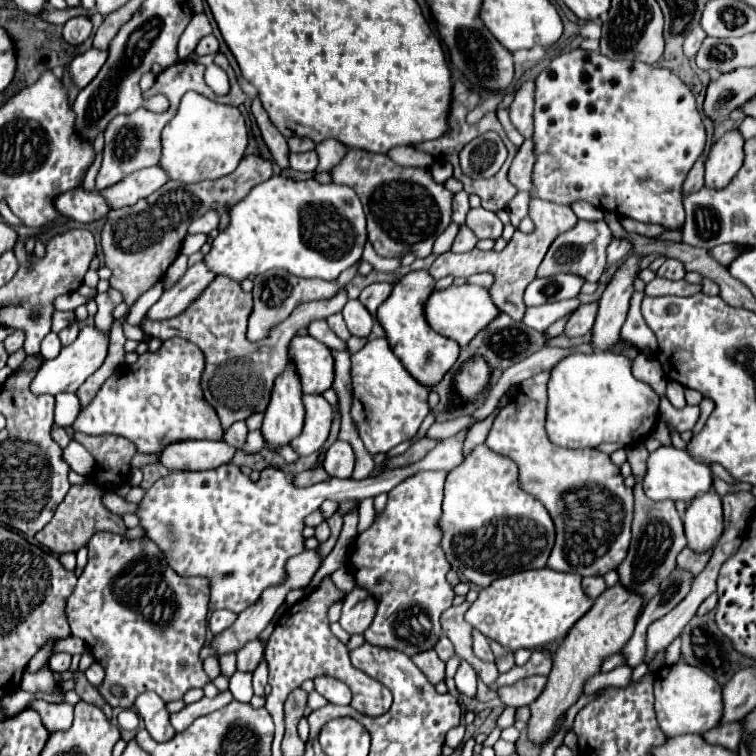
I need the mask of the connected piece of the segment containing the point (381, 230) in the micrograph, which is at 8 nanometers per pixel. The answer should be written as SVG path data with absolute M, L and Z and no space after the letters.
M347 148L343 160L333 166L331 180L347 184L359 194L367 214L369 242L383 258L401 258L403 254L427 258L437 236L451 224L453 194L433 180L429 168L407 168L383 154Z

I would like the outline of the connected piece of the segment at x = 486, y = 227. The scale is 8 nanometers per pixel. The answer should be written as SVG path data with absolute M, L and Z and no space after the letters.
M473 208L467 214L467 222L465 222L479 240L483 238L493 238L497 240L503 232L503 222L497 218L495 212L489 212L485 208Z

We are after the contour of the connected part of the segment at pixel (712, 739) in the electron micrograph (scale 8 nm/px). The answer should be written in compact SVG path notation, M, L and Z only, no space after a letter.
M737 722L737 724L723 724L721 728L713 728L713 730L703 734L703 738L709 744L727 746L727 748L731 748L731 752L737 752L741 736L743 736L743 724L741 722Z

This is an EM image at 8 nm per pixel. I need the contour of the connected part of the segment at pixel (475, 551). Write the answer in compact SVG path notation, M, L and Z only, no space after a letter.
M481 444L445 480L441 548L451 568L481 588L487 588L499 576L545 568L555 542L549 512L539 500L519 488L517 476L515 462Z

